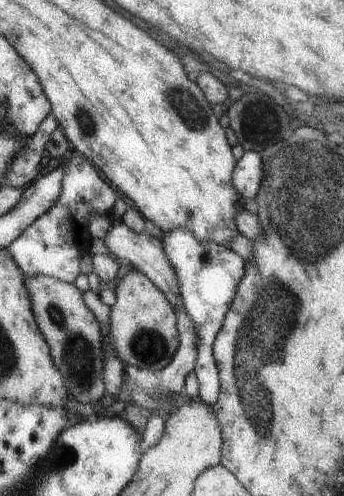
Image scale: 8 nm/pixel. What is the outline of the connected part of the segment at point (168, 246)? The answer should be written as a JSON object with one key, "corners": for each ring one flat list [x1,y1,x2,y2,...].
{"corners":[[177,228,165,233,163,247,176,271,188,316,195,322,199,347,194,372,199,382,199,398,211,407,220,398,221,392,220,370,217,368,213,355,213,344,216,335,221,332,230,305,233,304,238,283,245,276,249,265,246,259,234,252,232,248,201,241,194,236,193,232,186,229]]}

